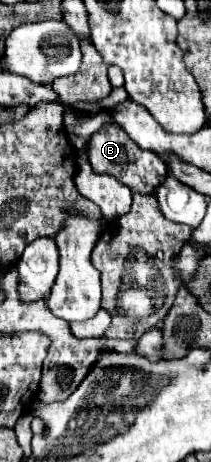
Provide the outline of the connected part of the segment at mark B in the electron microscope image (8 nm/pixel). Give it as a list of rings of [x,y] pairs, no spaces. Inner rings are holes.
[[[114,122],[104,124],[96,134],[92,134],[86,152],[94,170],[100,170],[100,174],[112,174],[120,178],[120,182],[124,182],[132,192],[138,194],[152,194],[152,190],[156,190],[156,186],[164,182],[168,172],[164,160],[158,154],[150,150],[140,150],[140,146],[136,146],[128,138],[128,134],[124,134],[124,130],[120,130],[120,126],[116,126]]]

